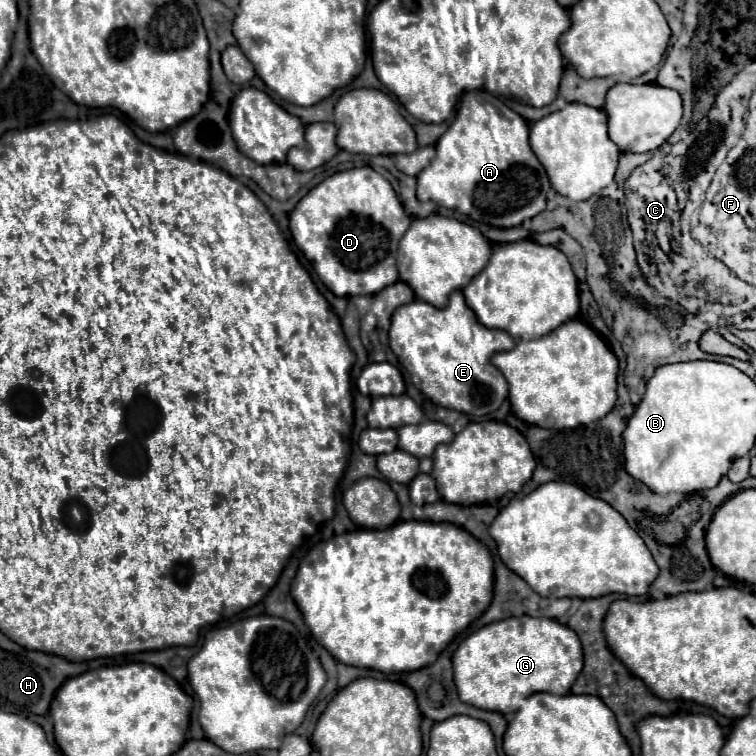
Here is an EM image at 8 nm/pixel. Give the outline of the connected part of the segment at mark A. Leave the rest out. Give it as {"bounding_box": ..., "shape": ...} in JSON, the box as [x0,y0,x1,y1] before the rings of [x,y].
{"bounding_box":[417,89,551,227],"shape":[[[485,89],[467,91],[455,121],[439,137],[437,155],[417,175],[417,199],[457,209],[491,227],[515,227],[545,209],[551,183],[529,147],[527,121]]]}

